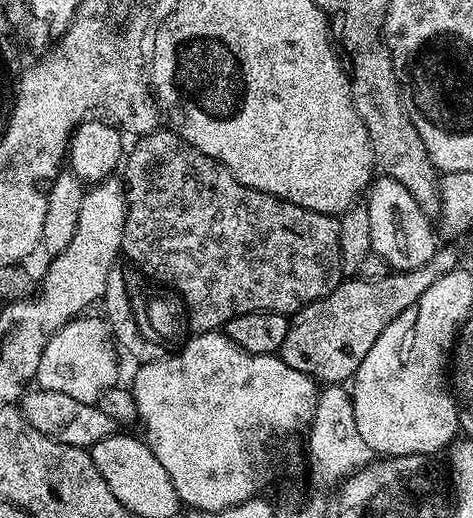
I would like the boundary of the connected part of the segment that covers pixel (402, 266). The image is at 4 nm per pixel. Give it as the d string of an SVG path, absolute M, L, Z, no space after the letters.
M384 173L378 174L369 184L368 195L372 254L382 258L394 272L410 271L427 265L427 261L431 261L431 257L437 252L439 239L435 234L434 224L423 213L423 209L419 209L415 197L411 197L411 193L407 193L407 188L399 185L399 181Z

